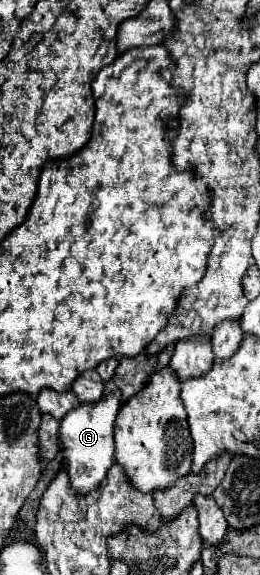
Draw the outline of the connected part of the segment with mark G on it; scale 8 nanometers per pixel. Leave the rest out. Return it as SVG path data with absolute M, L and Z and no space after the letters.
M115 389L109 395L103 395L95 405L79 405L71 409L59 429L59 439L63 447L63 463L67 465L67 473L71 479L71 487L77 493L89 493L93 491L105 477L107 469L113 465L113 427L115 417L121 407L121 391Z

